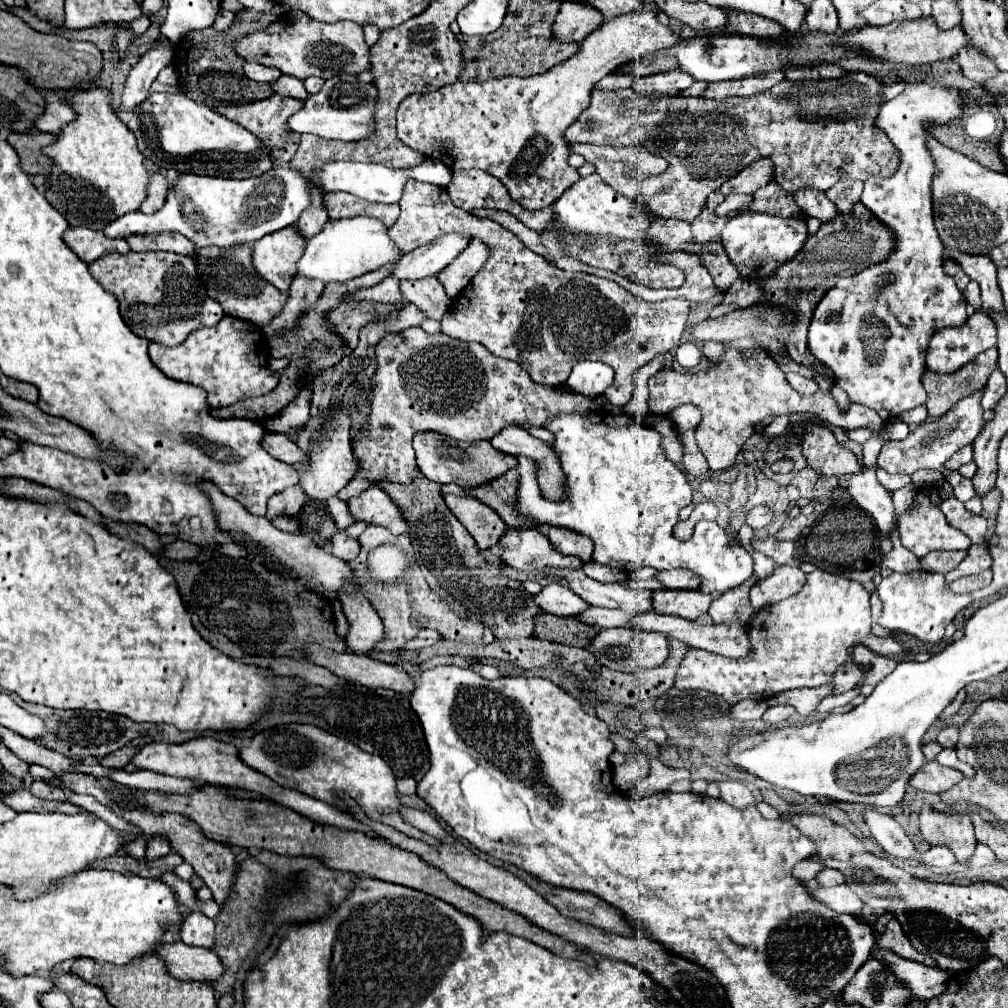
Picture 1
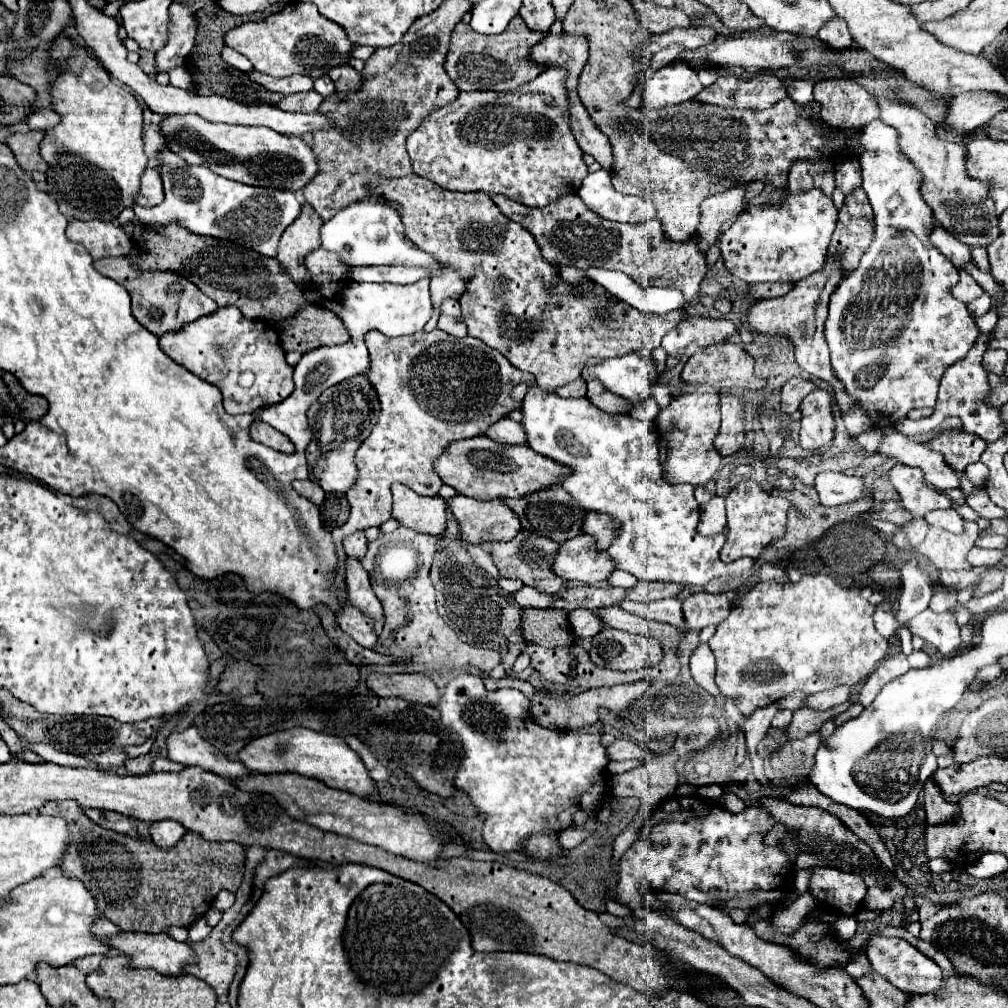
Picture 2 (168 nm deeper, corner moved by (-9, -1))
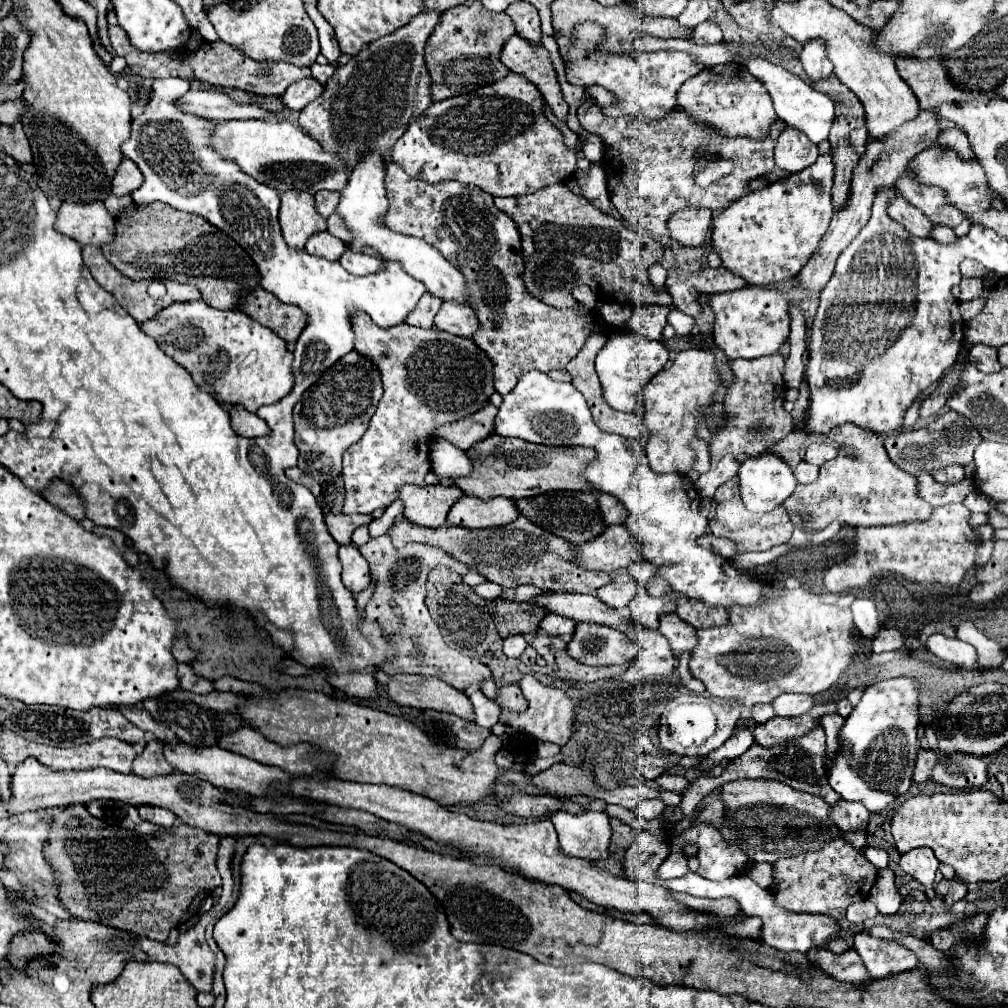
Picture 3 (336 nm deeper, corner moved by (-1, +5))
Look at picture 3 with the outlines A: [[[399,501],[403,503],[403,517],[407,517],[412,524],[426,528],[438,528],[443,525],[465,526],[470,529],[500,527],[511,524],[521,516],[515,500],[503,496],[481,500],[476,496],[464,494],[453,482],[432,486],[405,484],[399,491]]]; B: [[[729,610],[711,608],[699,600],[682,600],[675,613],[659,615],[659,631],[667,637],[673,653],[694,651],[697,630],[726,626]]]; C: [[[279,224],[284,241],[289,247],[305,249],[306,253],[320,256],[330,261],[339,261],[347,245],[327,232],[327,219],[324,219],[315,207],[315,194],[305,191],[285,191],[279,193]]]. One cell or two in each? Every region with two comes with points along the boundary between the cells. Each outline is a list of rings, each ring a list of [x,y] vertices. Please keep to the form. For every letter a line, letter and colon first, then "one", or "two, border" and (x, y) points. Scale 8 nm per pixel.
A: two, border (464, 495), (447, 511), (447, 524)
B: two, border (674, 613), (685, 620), (696, 631)
C: two, border (326, 231), (318, 231), (313, 234), (305, 242), (305, 248)

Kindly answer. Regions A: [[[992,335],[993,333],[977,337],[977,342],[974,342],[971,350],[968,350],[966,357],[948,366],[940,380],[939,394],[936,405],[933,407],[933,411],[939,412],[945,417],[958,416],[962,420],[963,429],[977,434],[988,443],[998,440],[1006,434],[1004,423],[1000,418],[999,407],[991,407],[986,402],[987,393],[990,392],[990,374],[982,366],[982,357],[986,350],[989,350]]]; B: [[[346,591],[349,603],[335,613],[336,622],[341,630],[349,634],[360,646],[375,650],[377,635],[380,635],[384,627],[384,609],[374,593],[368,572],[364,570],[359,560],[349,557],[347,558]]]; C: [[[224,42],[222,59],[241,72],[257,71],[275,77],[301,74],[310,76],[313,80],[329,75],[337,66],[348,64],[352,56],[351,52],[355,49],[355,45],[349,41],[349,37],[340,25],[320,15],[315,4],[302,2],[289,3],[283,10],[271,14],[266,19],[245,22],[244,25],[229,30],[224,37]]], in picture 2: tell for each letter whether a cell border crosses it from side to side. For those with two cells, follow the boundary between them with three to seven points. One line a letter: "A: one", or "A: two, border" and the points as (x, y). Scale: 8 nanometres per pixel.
A: one
B: two, border (349, 603), (357, 607), (372, 622), (372, 630), (377, 634)
C: two, border (225, 47), (231, 47), (239, 51), (255, 70)

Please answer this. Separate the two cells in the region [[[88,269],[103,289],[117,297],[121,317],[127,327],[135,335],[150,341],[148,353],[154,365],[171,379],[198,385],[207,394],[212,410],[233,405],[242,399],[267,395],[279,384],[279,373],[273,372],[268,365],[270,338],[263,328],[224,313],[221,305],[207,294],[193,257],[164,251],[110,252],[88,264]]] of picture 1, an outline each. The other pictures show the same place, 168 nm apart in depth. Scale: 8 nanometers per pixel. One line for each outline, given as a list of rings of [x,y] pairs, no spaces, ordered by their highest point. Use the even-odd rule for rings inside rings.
[[[110,252],[88,264],[89,273],[113,293],[120,303],[123,321],[135,335],[173,347],[181,345],[191,331],[217,325],[226,315],[207,294],[193,257],[174,252]]]
[[[224,315],[212,327],[202,326],[191,331],[181,345],[169,347],[150,342],[148,353],[154,365],[167,377],[198,385],[207,394],[212,410],[233,405],[242,399],[267,395],[280,380],[279,373],[273,372],[268,365],[270,338],[263,328],[232,315]]]

